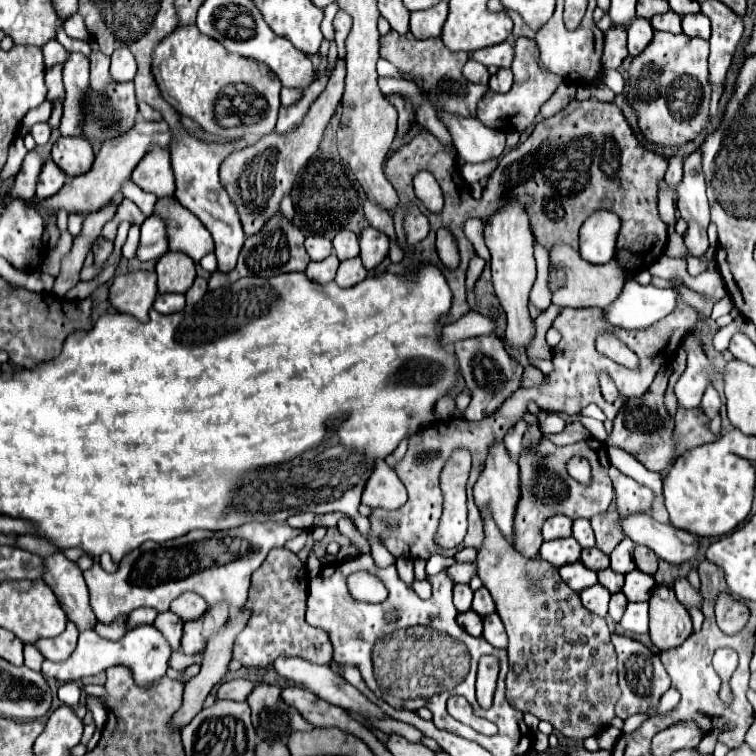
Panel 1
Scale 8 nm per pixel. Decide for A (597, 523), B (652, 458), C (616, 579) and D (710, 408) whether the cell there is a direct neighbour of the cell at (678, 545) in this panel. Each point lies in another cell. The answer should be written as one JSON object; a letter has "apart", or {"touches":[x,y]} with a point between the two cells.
{"A":{"touches":[620,526]},"B":"apart","C":"apart","D":"apart"}

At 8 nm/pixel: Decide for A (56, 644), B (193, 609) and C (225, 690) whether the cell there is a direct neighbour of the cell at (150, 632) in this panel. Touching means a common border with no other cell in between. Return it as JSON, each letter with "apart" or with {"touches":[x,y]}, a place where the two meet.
{"A":{"touches":[70,655]},"B":"apart","C":"apart"}

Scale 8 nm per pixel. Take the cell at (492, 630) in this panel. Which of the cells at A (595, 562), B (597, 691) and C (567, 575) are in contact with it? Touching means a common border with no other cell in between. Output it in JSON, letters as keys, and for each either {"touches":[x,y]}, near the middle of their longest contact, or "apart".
{"A":"apart","B":{"touches":[504,628]},"C":"apart"}

